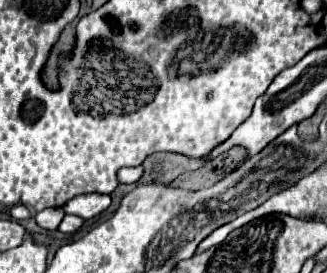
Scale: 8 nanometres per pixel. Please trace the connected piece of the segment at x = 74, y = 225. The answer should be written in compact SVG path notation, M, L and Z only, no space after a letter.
M66 215L66 217L62 219L62 223L58 225L58 231L62 231L62 233L74 233L74 231L80 229L82 223L84 223L84 219L74 217L74 215Z

